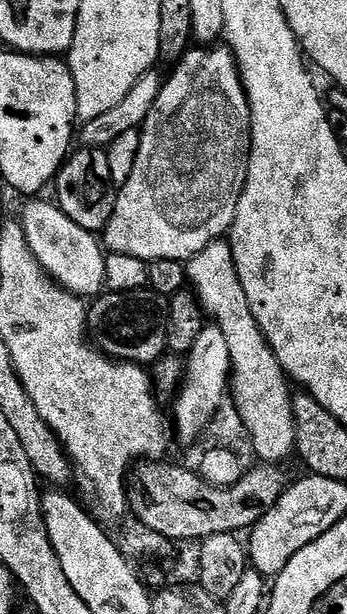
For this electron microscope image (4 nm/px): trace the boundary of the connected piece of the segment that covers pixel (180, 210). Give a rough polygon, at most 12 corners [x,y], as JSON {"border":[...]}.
{"border":[[195,46],[145,118],[108,253],[188,262],[226,237],[251,107]]}

